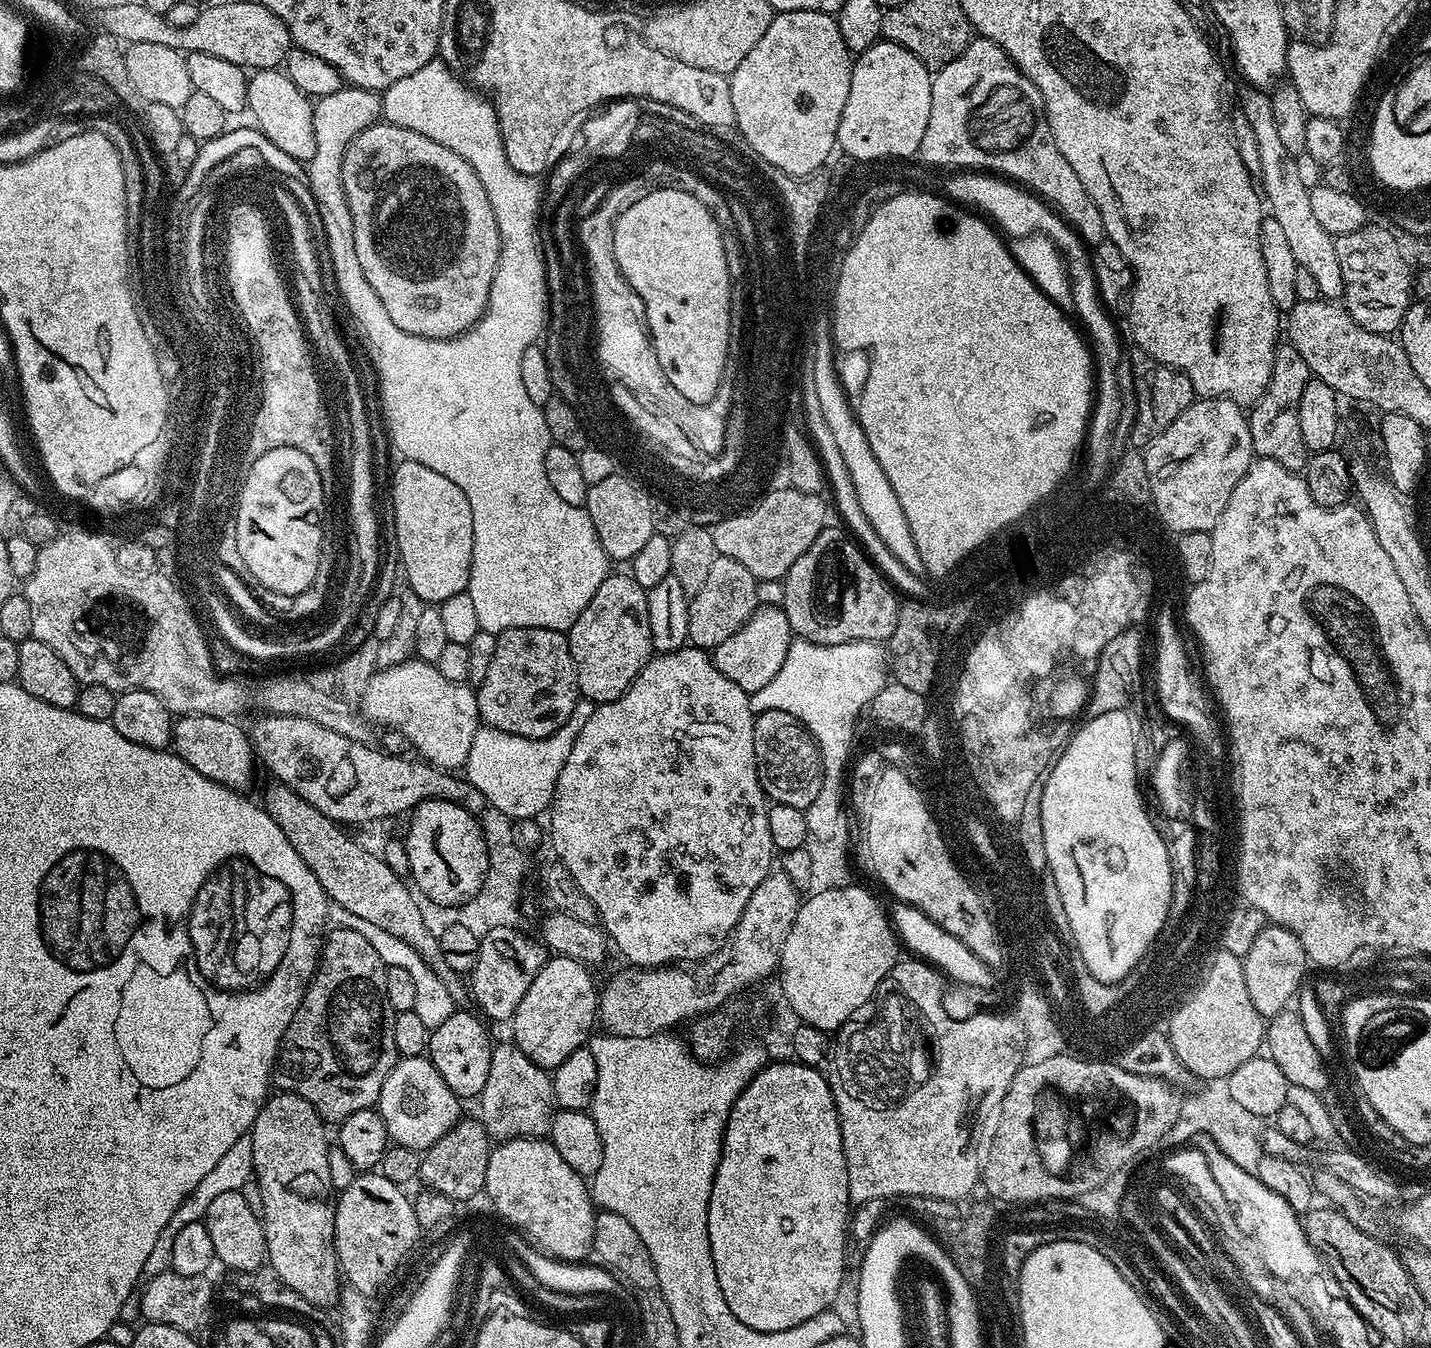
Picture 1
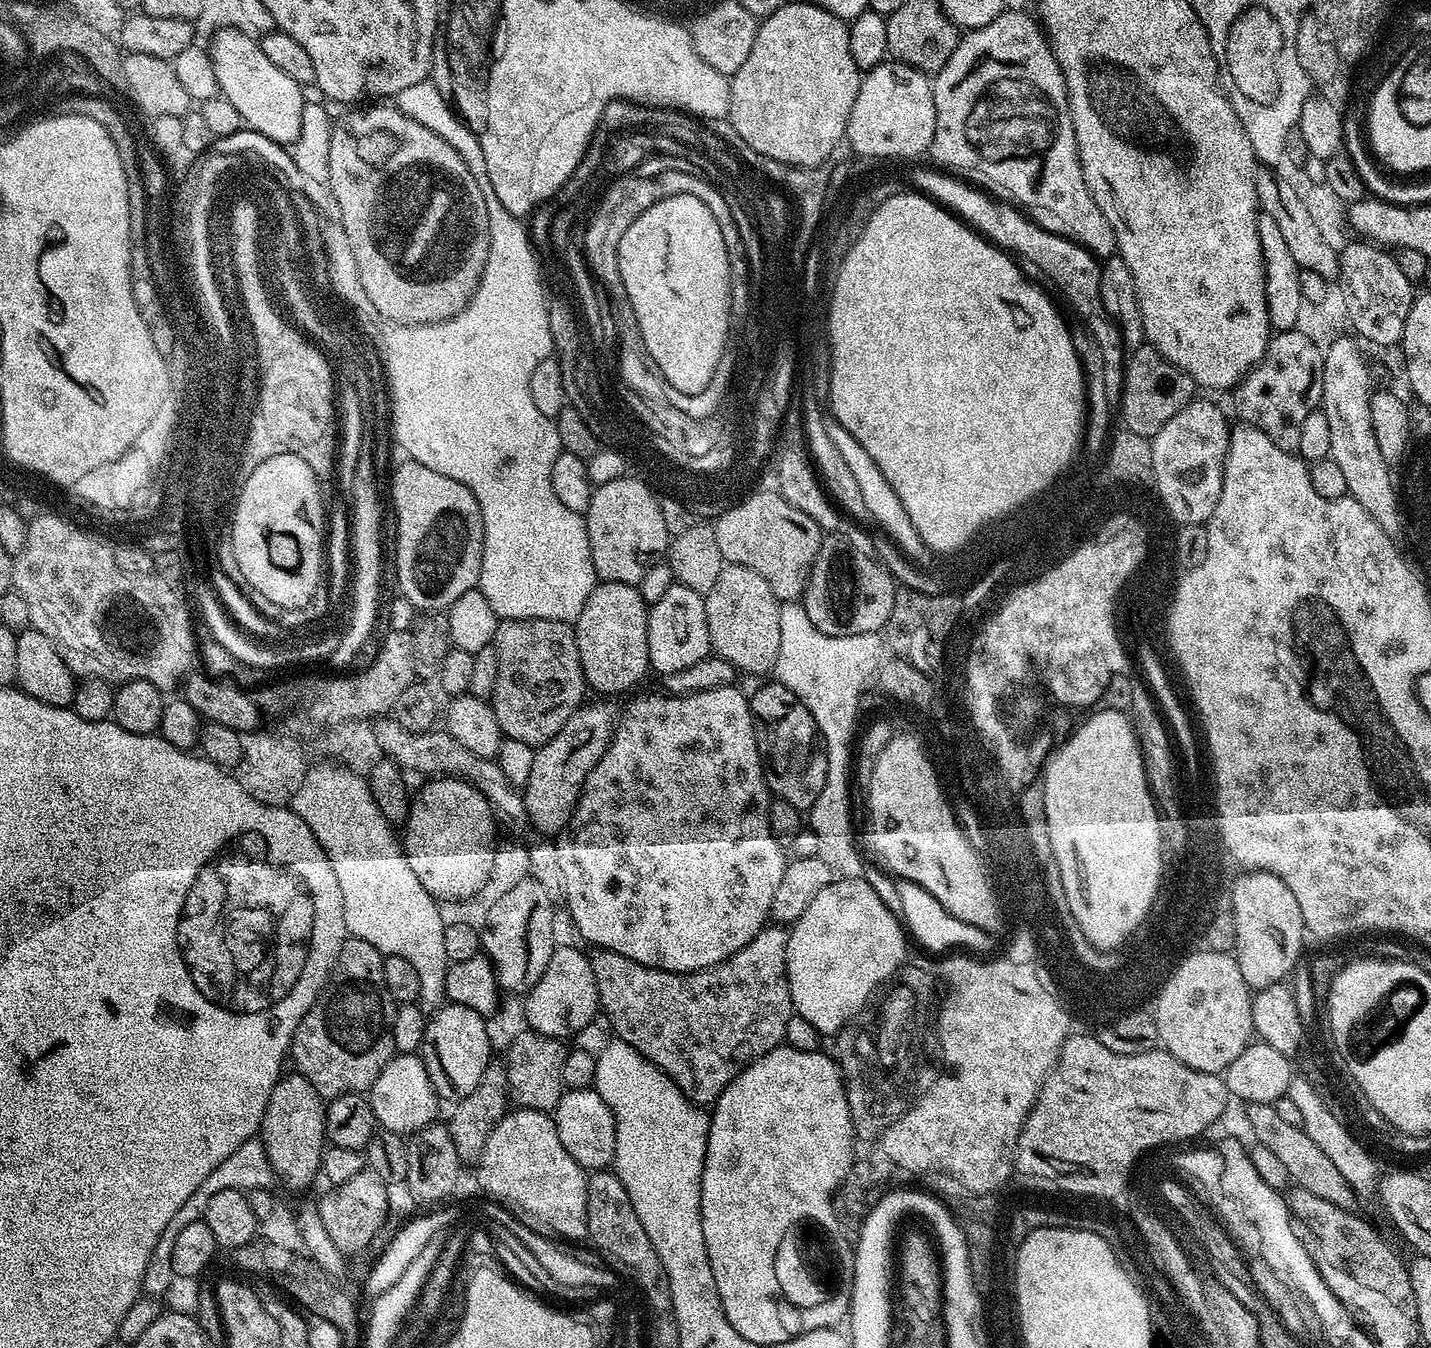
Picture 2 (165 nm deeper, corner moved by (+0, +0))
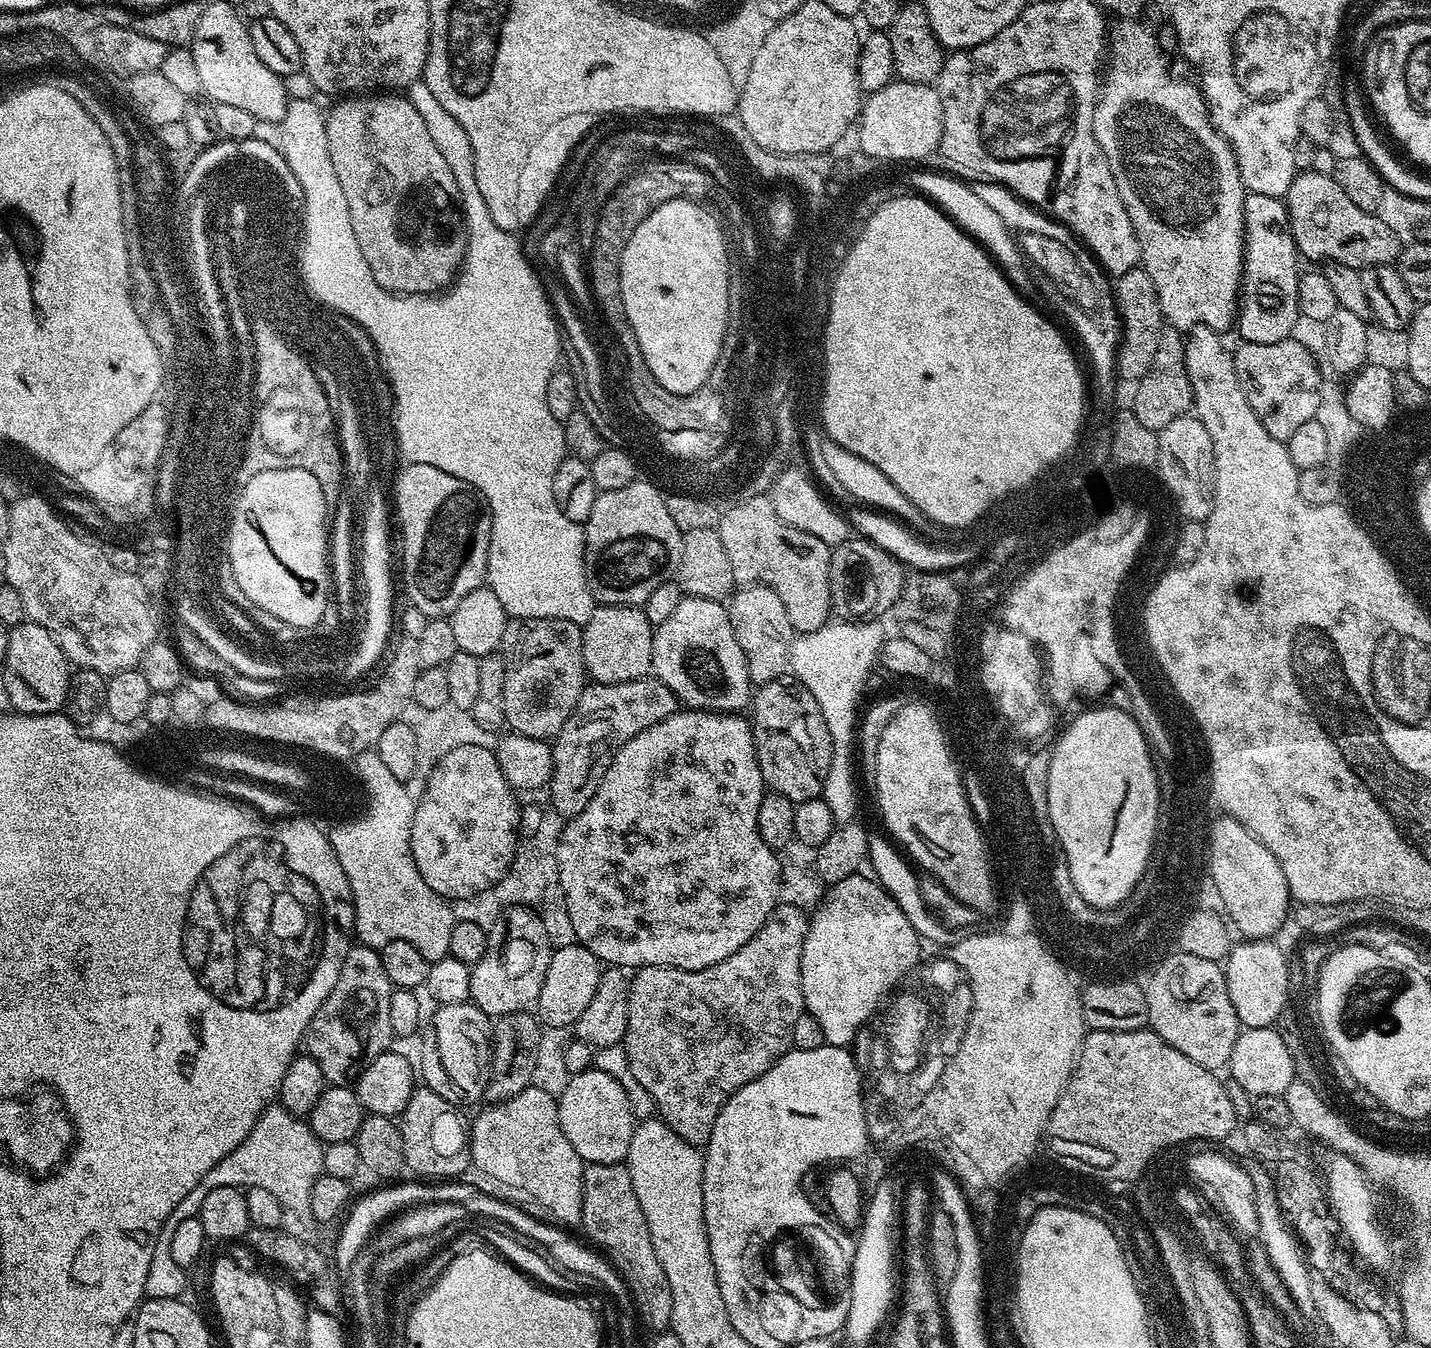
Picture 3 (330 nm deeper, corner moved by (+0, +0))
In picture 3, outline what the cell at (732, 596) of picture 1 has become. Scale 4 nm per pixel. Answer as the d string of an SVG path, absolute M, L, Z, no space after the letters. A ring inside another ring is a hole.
M764 584L740 586L733 591L726 607L734 638L738 638L738 646L742 646L742 654L746 658L751 683L759 686L781 679L790 668L794 639L782 598L778 598L778 594Z

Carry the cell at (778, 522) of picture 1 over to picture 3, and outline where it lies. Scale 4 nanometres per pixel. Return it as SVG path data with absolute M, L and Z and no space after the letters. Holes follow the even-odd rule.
M763 500L736 508L720 520L718 531L737 585L764 584L774 590L774 594L782 598L782 606L786 606L786 618L790 618L793 633L813 632L829 623L833 615L830 598L832 548L829 541L814 538L814 534L806 534L806 530L782 522L782 518L773 515Z

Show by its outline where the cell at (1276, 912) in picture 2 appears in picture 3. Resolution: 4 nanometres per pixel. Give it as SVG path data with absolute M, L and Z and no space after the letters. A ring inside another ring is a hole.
M1233 816L1213 819L1211 824L1212 833L1206 836L1206 872L1214 892L1225 902L1231 927L1249 940L1275 937L1284 919L1290 916L1288 883L1282 866L1278 866L1278 858L1274 858L1274 854L1270 854L1270 850Z

